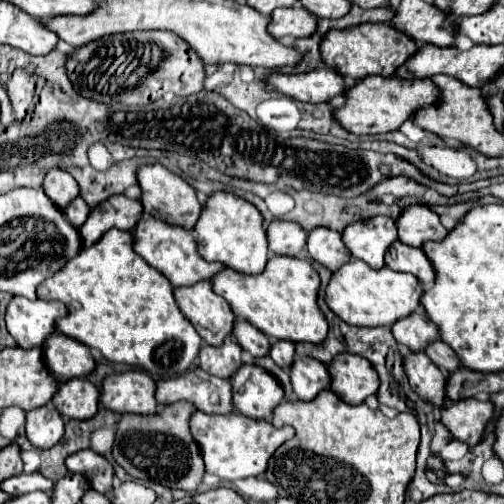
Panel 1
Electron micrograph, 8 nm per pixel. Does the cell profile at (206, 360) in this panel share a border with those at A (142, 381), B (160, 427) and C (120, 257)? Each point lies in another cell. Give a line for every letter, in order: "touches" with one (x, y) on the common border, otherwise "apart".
A: apart
B: apart
C: touches (198, 352)

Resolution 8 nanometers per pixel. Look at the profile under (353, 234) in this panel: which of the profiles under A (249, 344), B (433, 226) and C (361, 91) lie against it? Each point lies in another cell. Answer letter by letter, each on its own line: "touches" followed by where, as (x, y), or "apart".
A: apart
B: touches (397, 230)
C: apart

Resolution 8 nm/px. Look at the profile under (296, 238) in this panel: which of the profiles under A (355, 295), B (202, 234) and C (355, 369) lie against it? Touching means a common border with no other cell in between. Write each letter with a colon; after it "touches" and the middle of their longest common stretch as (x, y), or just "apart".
A: apart
B: touches (267, 239)
C: apart

